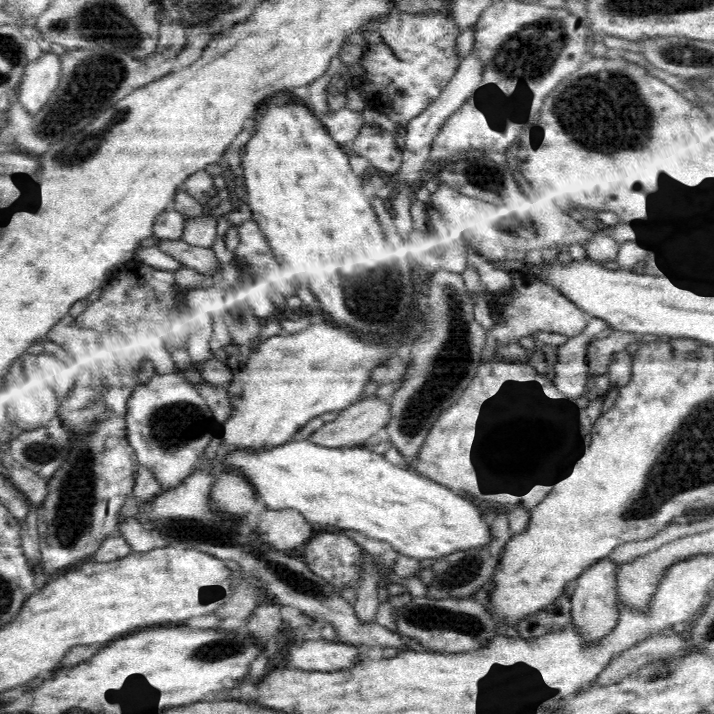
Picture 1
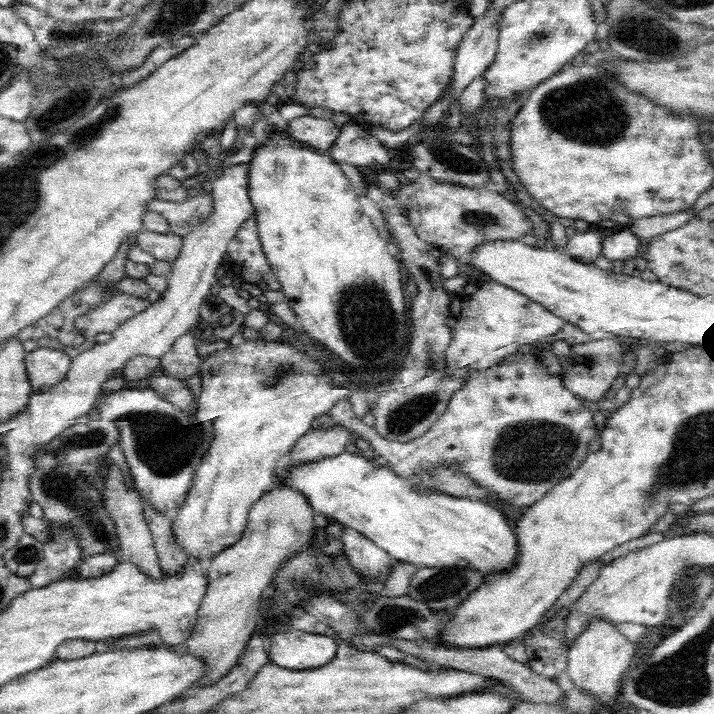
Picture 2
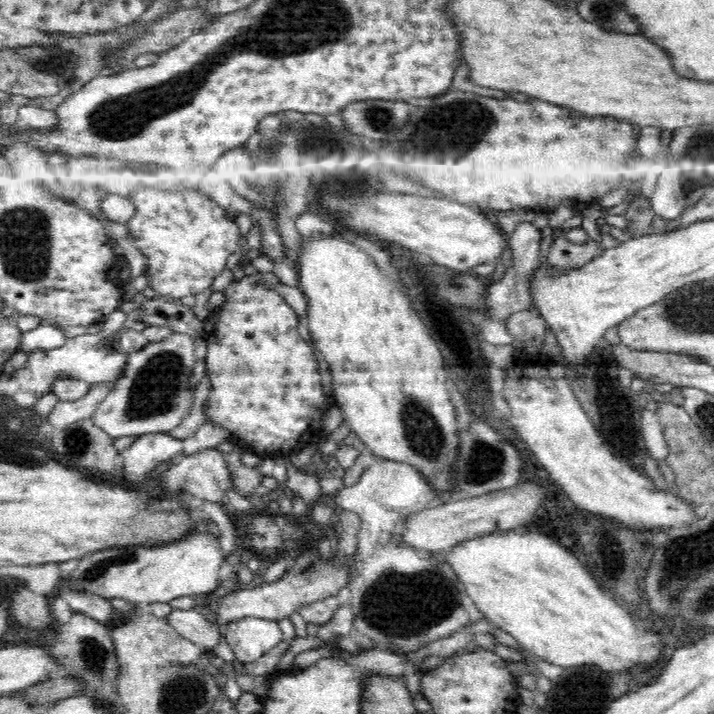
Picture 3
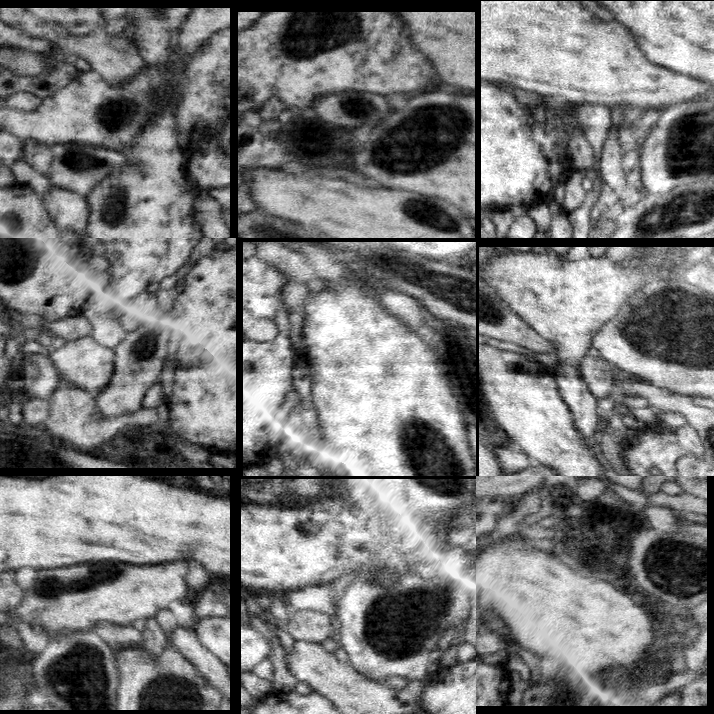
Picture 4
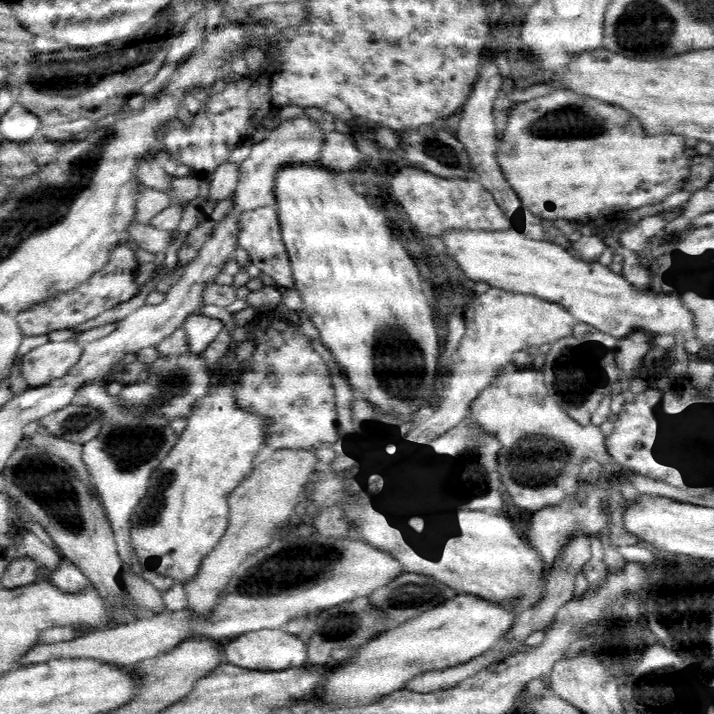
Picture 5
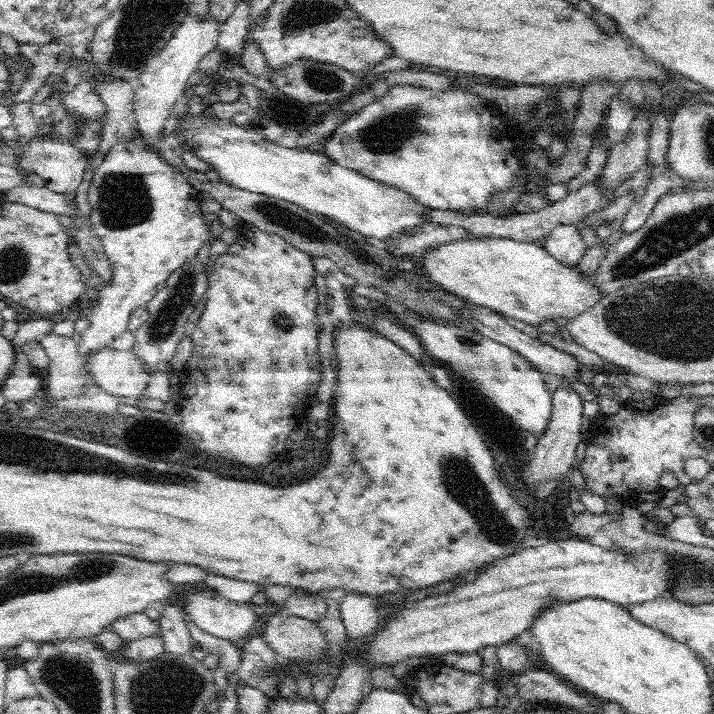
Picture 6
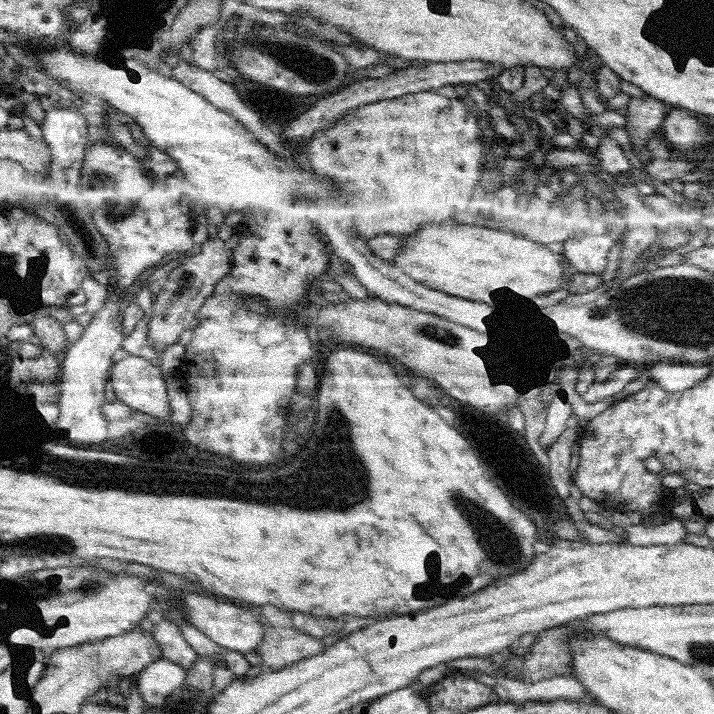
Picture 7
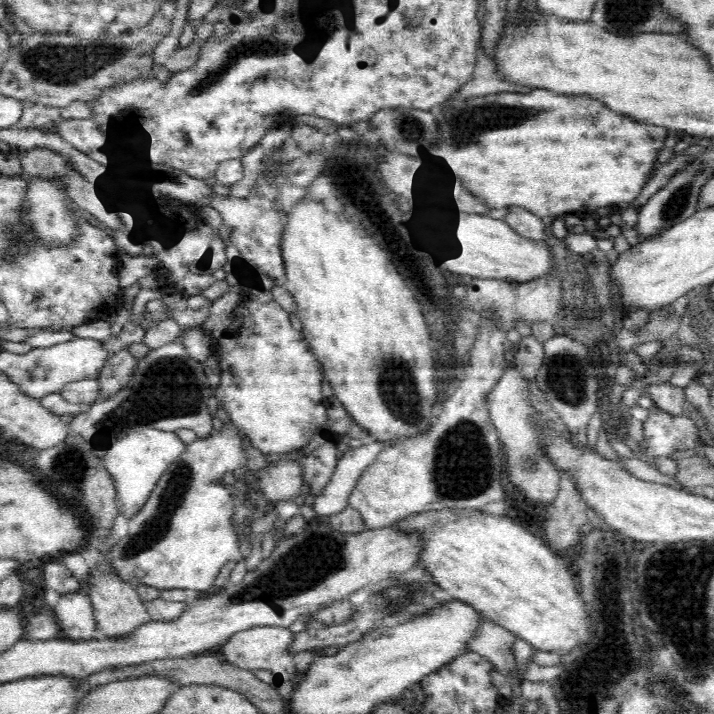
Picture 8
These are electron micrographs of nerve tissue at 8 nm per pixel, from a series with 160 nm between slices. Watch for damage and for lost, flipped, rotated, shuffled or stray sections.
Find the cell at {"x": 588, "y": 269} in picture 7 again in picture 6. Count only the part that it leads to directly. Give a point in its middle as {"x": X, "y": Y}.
{"x": 566, "y": 245}

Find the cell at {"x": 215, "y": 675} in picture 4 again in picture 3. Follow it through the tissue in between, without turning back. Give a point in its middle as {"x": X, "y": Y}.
{"x": 191, "y": 624}

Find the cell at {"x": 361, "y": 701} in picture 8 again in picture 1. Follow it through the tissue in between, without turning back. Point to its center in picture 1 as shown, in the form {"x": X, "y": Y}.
{"x": 696, "y": 424}

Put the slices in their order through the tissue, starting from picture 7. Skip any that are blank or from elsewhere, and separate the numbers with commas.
7, 6, 4, 3, 8, 5, 2, 1

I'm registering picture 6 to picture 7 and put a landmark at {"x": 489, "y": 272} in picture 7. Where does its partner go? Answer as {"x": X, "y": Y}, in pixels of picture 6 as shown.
{"x": 479, "y": 272}

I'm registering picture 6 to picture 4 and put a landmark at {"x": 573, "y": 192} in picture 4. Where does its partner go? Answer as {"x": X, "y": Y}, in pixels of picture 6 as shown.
{"x": 580, "y": 199}

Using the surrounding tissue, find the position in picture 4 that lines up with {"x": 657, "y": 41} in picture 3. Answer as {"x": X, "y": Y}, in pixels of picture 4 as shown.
{"x": 651, "y": 28}

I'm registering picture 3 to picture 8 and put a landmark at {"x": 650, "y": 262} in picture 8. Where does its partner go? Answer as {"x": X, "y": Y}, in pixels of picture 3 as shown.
{"x": 656, "y": 262}

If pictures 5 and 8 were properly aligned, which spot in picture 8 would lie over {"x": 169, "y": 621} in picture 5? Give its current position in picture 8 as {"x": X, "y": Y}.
{"x": 176, "y": 622}

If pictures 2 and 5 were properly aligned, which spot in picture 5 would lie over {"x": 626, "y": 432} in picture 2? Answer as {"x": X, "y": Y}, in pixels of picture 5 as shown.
{"x": 616, "y": 439}

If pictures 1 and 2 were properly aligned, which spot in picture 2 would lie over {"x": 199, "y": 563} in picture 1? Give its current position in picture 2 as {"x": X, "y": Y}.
{"x": 202, "y": 564}

